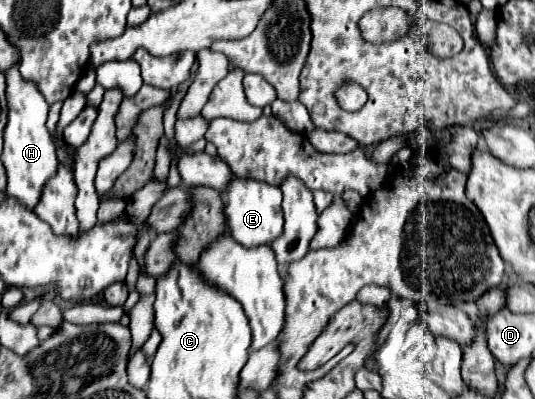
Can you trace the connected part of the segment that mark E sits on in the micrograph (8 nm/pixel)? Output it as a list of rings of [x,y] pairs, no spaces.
[[[232,179],[226,185],[226,191],[222,193],[222,203],[224,203],[226,227],[232,233],[232,237],[244,247],[270,245],[282,233],[284,217],[282,217],[282,207],[280,207],[282,203],[280,187],[258,183],[254,179]]]

